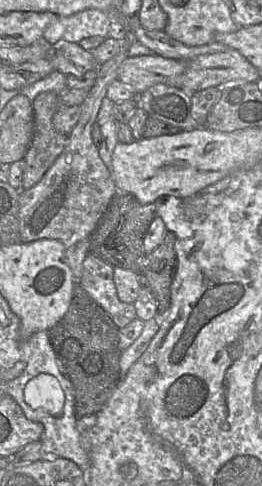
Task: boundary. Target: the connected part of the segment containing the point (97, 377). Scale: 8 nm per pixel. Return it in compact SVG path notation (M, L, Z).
M79 279L74 284L67 312L47 333L58 368L73 386L76 418L97 414L122 381L119 328L80 286Z

